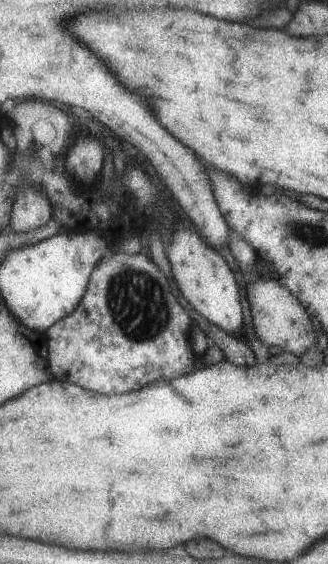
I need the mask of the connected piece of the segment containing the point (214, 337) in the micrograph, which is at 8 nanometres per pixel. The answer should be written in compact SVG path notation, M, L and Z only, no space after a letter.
M209 324L207 334L209 343L216 343L226 353L229 361L241 367L251 367L257 363L253 348L245 345L245 340L241 335L233 335L219 326Z

